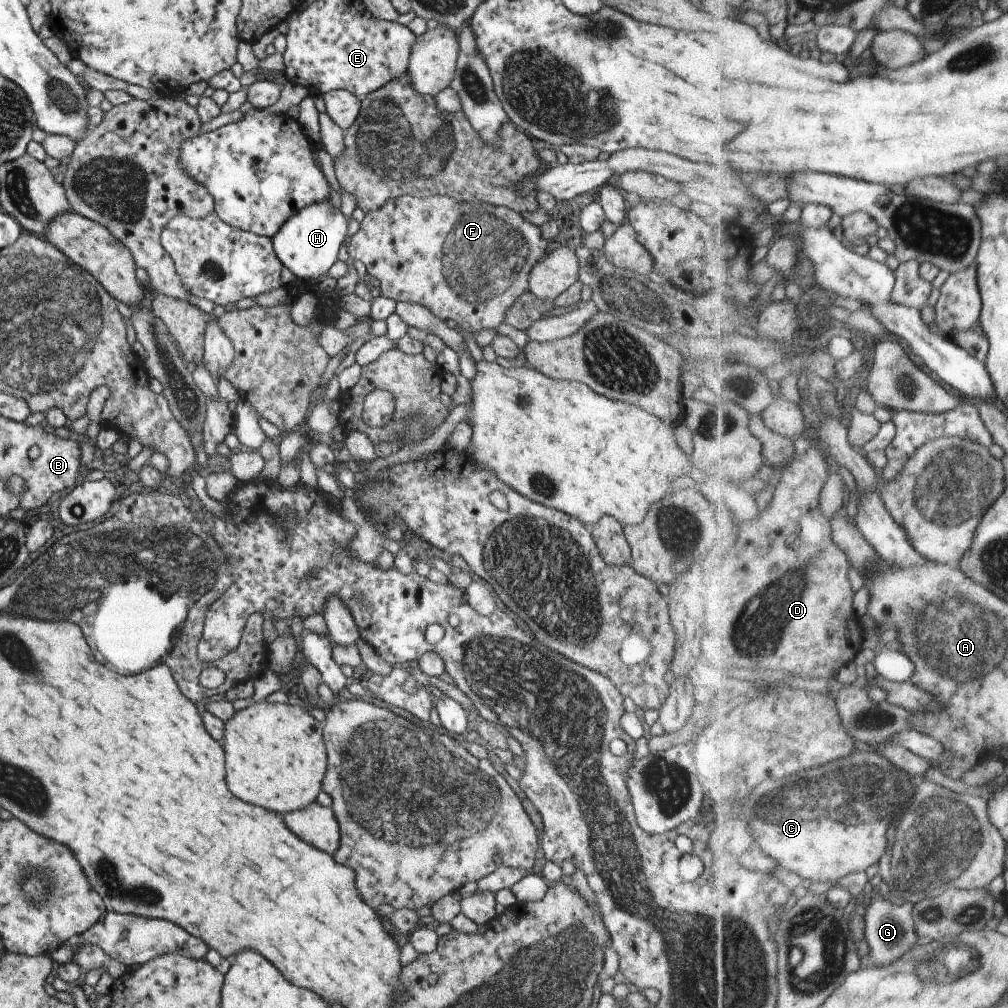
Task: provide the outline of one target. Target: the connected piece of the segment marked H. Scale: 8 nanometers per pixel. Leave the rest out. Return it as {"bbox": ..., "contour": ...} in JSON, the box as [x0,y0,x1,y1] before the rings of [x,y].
{"bbox":[270,200,347,284],"contour":[[[329,200],[311,204],[296,211],[270,239],[272,250],[281,265],[287,267],[299,280],[309,284],[311,280],[323,279],[337,260],[337,250],[346,239],[347,221],[340,210],[333,208]]]}

